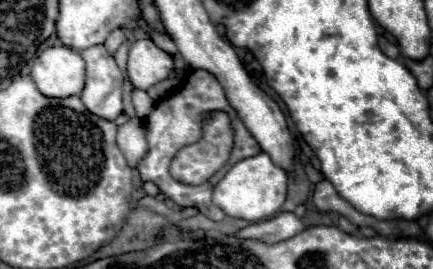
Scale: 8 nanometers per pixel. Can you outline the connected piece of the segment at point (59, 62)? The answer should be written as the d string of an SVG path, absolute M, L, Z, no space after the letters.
M51 46L35 58L31 78L43 96L79 96L85 84L85 64L77 50Z

